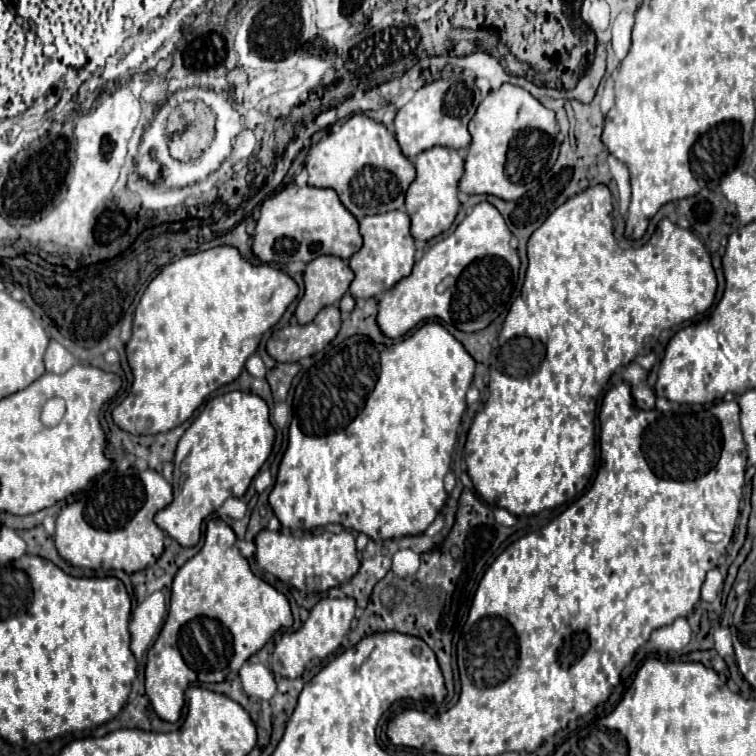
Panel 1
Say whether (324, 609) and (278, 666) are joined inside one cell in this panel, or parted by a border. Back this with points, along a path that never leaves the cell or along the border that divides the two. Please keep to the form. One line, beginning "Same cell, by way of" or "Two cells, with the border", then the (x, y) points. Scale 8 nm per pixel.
Same cell, by way of (324, 637), (293, 638), (276, 658)

